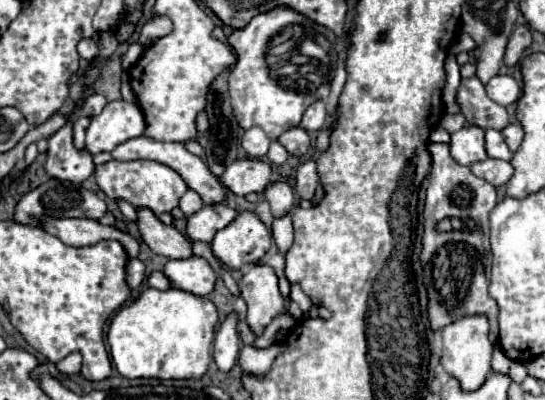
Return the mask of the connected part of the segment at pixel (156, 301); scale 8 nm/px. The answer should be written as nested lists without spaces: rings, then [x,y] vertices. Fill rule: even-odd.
[[[145,289],[131,305],[119,309],[111,319],[107,331],[107,343],[111,347],[111,359],[117,371],[127,379],[199,379],[211,361],[211,345],[215,337],[217,309],[205,297],[195,297],[179,289]]]

